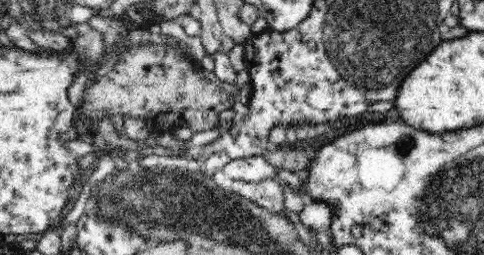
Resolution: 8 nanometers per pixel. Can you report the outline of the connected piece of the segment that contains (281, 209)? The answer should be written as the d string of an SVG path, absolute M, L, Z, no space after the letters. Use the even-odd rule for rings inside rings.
M268 177L268 179L261 179L256 183L248 183L246 181L242 184L233 184L231 189L238 196L256 203L269 213L281 215L281 217L285 217L294 225L299 222L299 215L286 209L285 193L282 183L277 178Z

